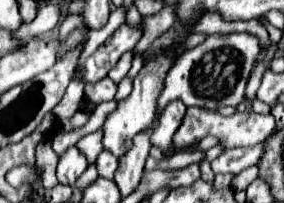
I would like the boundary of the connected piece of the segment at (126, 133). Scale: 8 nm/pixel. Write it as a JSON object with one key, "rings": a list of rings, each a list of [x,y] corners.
{"rings":[[[179,38],[173,46],[167,46],[165,50],[161,50],[159,54],[151,56],[145,66],[139,70],[139,74],[133,78],[133,92],[119,102],[117,110],[111,112],[103,124],[103,146],[105,150],[113,152],[117,158],[121,158],[125,154],[125,150],[129,150],[129,146],[133,146],[133,138],[141,132],[141,130],[149,130],[149,126],[153,126],[153,118],[157,114],[157,94],[161,94],[161,82],[165,80],[165,74],[169,70],[169,66],[173,64],[175,50],[181,48],[185,44],[185,38]]]}

